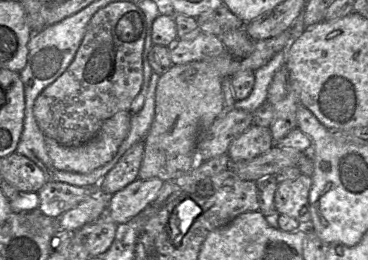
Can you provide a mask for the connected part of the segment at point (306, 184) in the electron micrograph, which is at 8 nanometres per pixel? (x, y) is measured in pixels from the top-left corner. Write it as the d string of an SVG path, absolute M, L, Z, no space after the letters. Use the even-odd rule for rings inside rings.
M300 174L294 180L278 183L274 197L276 211L296 219L306 229L309 229L311 221L309 207L311 184L311 177Z

